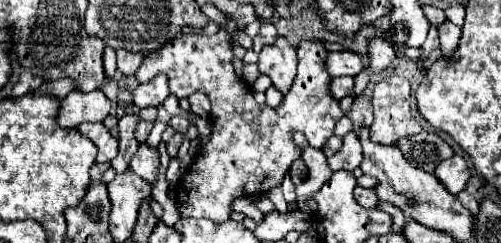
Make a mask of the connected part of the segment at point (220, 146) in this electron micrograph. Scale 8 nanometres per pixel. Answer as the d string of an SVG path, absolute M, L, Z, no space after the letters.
M228 19L228 29L220 29L214 37L204 35L180 35L166 43L162 49L144 57L140 69L136 71L138 83L148 83L156 75L164 73L168 77L170 93L178 99L187 98L194 91L208 95L212 105L212 135L198 153L192 165L182 175L176 187L176 207L180 217L220 217L220 223L228 221L232 215L232 201L238 197L250 197L268 193L282 185L294 159L302 155L302 149L292 143L294 131L302 131L310 147L322 147L336 121L344 115L338 101L330 95L330 77L324 71L324 43L320 41L300 41L298 45L298 75L292 89L282 99L282 105L272 109L268 105L258 105L254 101L254 91L238 81L232 71L232 45L230 35L236 25Z

